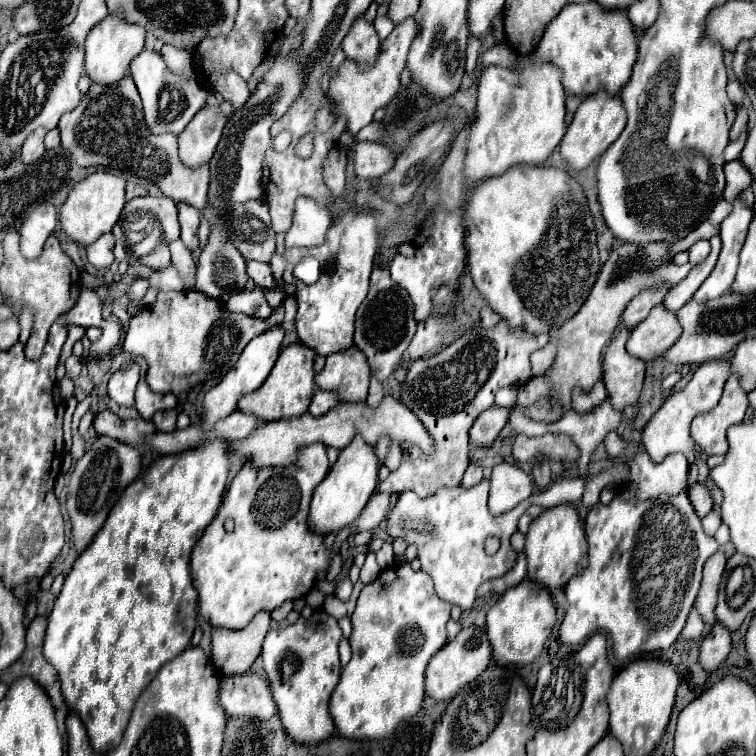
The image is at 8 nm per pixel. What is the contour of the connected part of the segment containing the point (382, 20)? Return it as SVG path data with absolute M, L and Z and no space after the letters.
M376 16L376 20L374 20L374 26L376 26L376 32L378 32L378 36L380 36L380 40L384 40L390 32L392 32L392 28L394 28L394 22L388 18L388 16Z

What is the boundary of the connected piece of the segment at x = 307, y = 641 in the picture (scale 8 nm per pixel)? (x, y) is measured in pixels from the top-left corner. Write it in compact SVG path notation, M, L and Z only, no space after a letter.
M316 610L308 618L300 616L292 626L270 630L264 640L264 672L268 674L270 690L276 700L282 724L288 736L298 744L318 744L330 738L334 732L328 700L342 672L338 658L340 638L342 632L338 628L338 622L324 610Z

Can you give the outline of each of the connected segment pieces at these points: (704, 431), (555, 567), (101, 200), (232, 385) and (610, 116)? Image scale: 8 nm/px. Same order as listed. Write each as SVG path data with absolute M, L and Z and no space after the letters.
M726 382L722 398L714 410L708 414L696 416L690 434L692 440L706 452L708 456L726 456L728 452L728 440L726 440L726 430L734 424L740 424L744 414L746 414L748 402L746 402L746 392L740 388L738 382Z
M560 504L556 508L544 510L530 524L524 554L528 560L528 578L532 578L532 582L540 582L548 590L554 590L556 586L566 586L568 580L576 576L576 572L580 572L588 560L586 532L578 510L572 504Z
M100 170L86 176L82 182L78 182L70 190L70 194L60 210L60 224L62 224L64 234L70 240L78 242L80 246L88 246L88 244L96 242L96 238L100 238L102 234L110 232L126 204L124 186L126 186L126 182L122 178L118 178L110 172L100 172Z
M280 326L268 330L268 334L260 334L256 336L246 348L244 352L240 354L236 366L222 378L220 384L216 384L212 390L208 390L204 394L204 402L202 402L202 412L200 412L200 422L204 422L204 430L210 430L218 420L224 420L226 416L230 416L232 412L236 412L236 404L238 400L244 396L244 394L250 394L254 390L260 388L260 384L268 378L276 358L278 358L278 352L280 352L280 344L282 344L282 338L284 338L284 332Z
M598 90L578 106L574 120L560 142L560 154L570 168L584 170L620 136L624 126L626 126L626 110L622 106L622 100L618 96L610 96L606 90Z

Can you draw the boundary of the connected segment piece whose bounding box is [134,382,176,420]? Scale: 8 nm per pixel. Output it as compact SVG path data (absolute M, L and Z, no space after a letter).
M140 382L138 390L136 390L136 404L134 406L144 420L150 420L156 410L168 410L168 408L176 406L176 402L170 394L156 394L148 388L146 382Z

